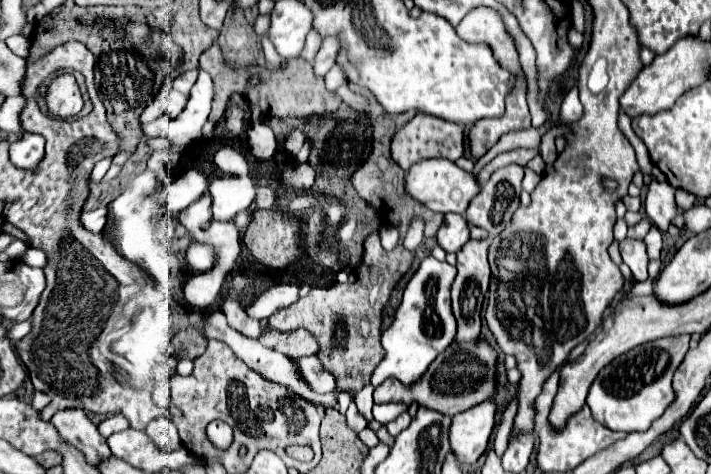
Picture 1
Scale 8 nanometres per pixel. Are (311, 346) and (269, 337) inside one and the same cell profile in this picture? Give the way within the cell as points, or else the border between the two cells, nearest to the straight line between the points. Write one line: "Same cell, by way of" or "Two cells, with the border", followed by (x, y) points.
Same cell, by way of (281, 340)

